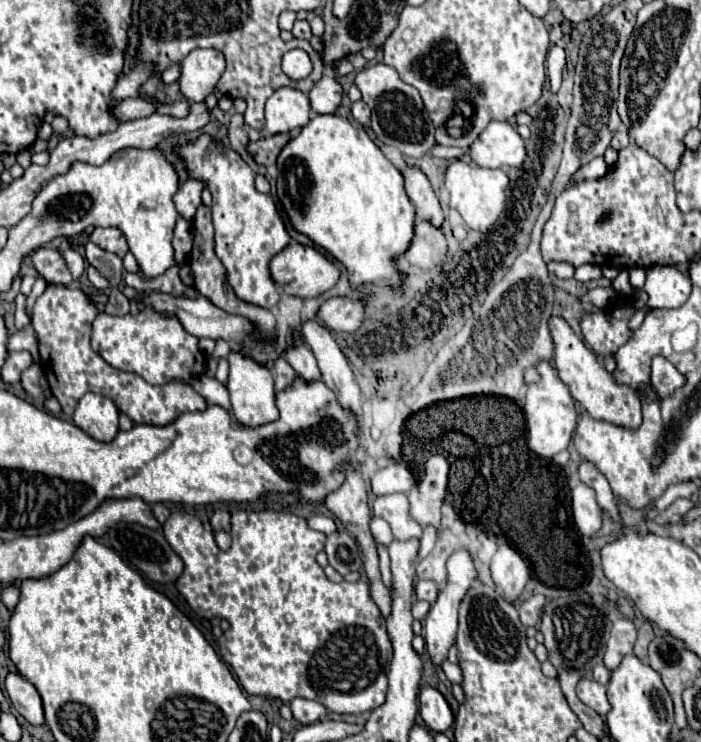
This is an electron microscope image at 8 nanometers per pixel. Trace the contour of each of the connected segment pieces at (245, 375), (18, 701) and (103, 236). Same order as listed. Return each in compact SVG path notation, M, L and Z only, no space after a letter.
M231 347L229 367L231 367L231 371L229 371L227 391L231 397L231 405L233 405L233 419L243 427L253 427L253 429L279 419L279 409L275 405L273 371L269 367L255 363L253 359L243 357L237 347Z
M7 673L5 677L5 689L13 703L13 707L31 723L31 725L43 725L43 703L37 693L37 689L19 673Z
M97 227L97 229L91 233L91 241L93 241L95 245L99 245L101 249L105 249L105 251L109 251L109 253L115 253L115 255L119 255L119 257L123 257L123 255L129 251L123 233L121 233L119 229L115 229L115 227L107 227L107 229L105 229L105 227Z

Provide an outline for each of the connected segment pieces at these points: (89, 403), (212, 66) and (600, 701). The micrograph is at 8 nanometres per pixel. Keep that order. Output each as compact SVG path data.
M97 393L83 395L73 413L73 423L81 431L105 443L111 441L119 433L117 421L119 421L119 413L115 405L107 397L97 395Z
M193 49L181 61L181 91L189 101L203 101L213 93L225 71L225 57L215 49Z
M581 679L577 683L577 697L589 705L591 709L595 709L601 717L605 717L611 711L611 703L607 701L605 695L605 687L597 681L589 681L589 679Z

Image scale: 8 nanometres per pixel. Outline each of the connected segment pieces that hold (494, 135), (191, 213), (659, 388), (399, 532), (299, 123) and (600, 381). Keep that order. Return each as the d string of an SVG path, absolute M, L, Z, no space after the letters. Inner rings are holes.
M491 121L471 145L471 159L479 167L521 167L527 159L525 141L507 121Z
M187 179L179 187L179 191L177 191L177 195L173 199L175 199L177 213L183 219L191 221L195 217L195 211L201 205L201 191L203 191L203 183L201 181L195 181L195 179Z
M656 355L651 361L651 389L655 391L657 399L665 399L667 395L673 395L675 389L679 389L685 383L685 375L677 371L673 363Z
M395 493L395 495L383 495L377 497L371 505L373 513L383 517L391 529L393 535L397 539L421 539L423 529L419 527L419 523L415 523L415 519L411 519L409 513L409 503L407 503L407 495L405 493Z
M281 87L269 99L265 107L267 131L271 135L297 131L309 123L311 105L309 97L297 89Z
M561 317L551 319L551 335L555 343L555 365L559 369L561 379L571 387L575 401L579 401L593 419L631 429L639 427L643 417L641 399L637 397L637 393L627 385L615 383L615 377L609 371L605 371L603 363L597 361L595 353L589 347L585 347L585 343L573 333L573 329Z

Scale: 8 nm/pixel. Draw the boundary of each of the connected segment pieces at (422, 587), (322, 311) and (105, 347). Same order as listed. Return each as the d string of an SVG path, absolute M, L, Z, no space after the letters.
M419 581L415 585L415 593L417 593L417 599L425 599L429 603L435 603L437 601L437 595L441 591L441 585L435 583L435 581Z
M331 297L319 307L317 317L331 331L353 333L363 323L363 305L347 297Z
M145 307L137 315L107 315L99 313L93 323L91 347L115 369L141 375L151 385L163 385L171 379L191 381L199 371L203 353L197 347L197 337L187 335L177 319L165 319L153 309Z

